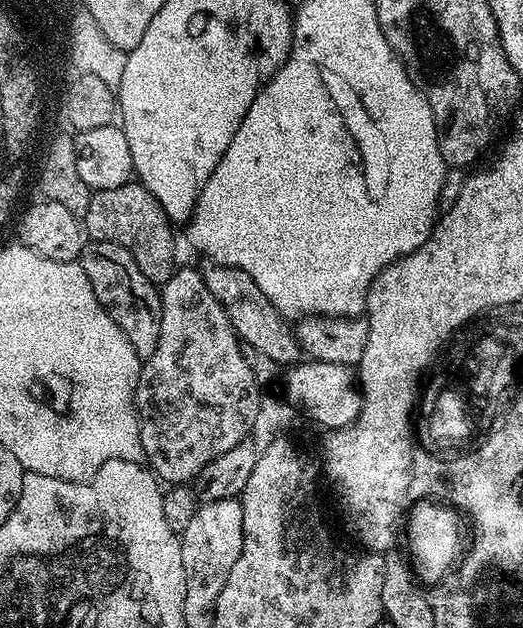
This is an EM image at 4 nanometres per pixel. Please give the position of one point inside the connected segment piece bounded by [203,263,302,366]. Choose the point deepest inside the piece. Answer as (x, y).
(256, 321)

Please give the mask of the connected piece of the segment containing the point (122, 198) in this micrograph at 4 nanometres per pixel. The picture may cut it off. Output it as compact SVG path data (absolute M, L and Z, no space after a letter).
M139 182L114 186L114 190L93 192L90 206L82 218L82 227L93 240L114 242L125 248L138 262L138 270L157 286L165 284L177 267L176 240L172 237L173 221L168 219L164 208Z

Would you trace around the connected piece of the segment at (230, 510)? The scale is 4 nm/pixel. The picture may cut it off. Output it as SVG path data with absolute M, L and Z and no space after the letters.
M239 499L215 500L197 507L194 518L190 518L186 530L179 533L178 539L182 546L182 566L186 566L186 588L204 588L204 596L212 600L212 592L216 592L216 588L226 586L226 578L230 578L230 570L234 562L238 562L238 554L242 550L244 531L242 530L242 506Z

